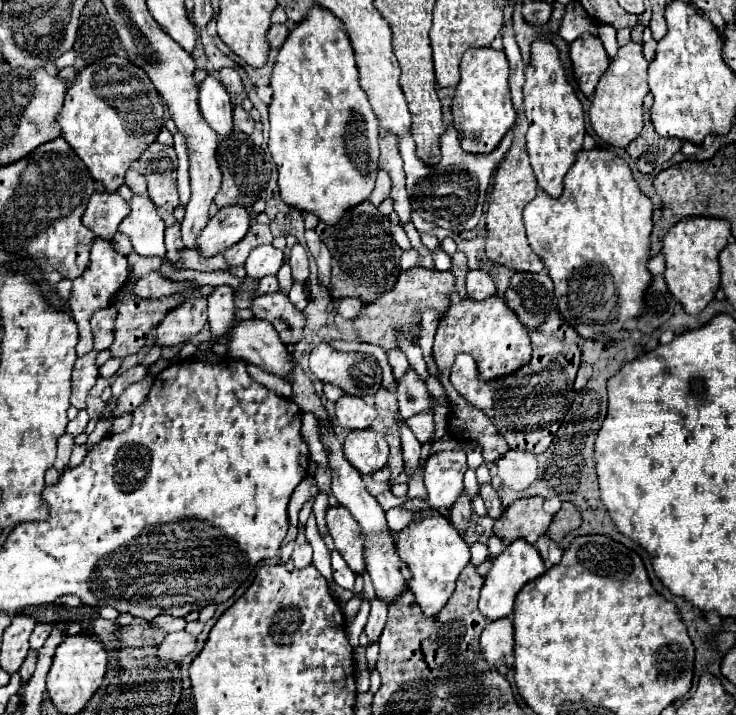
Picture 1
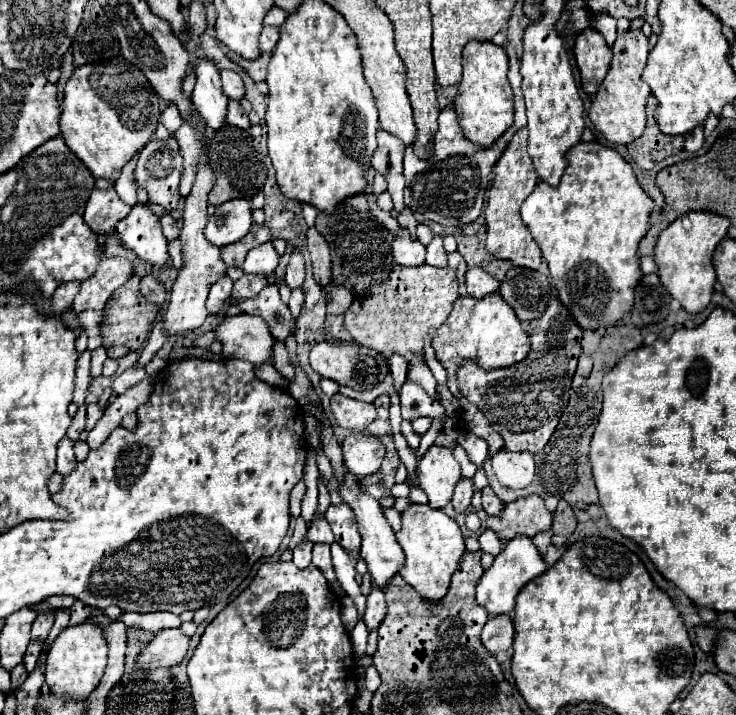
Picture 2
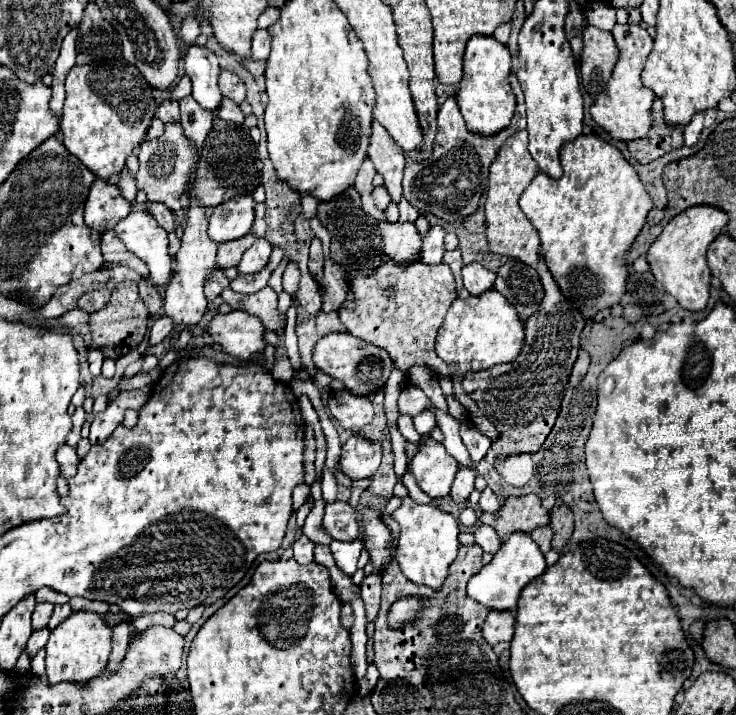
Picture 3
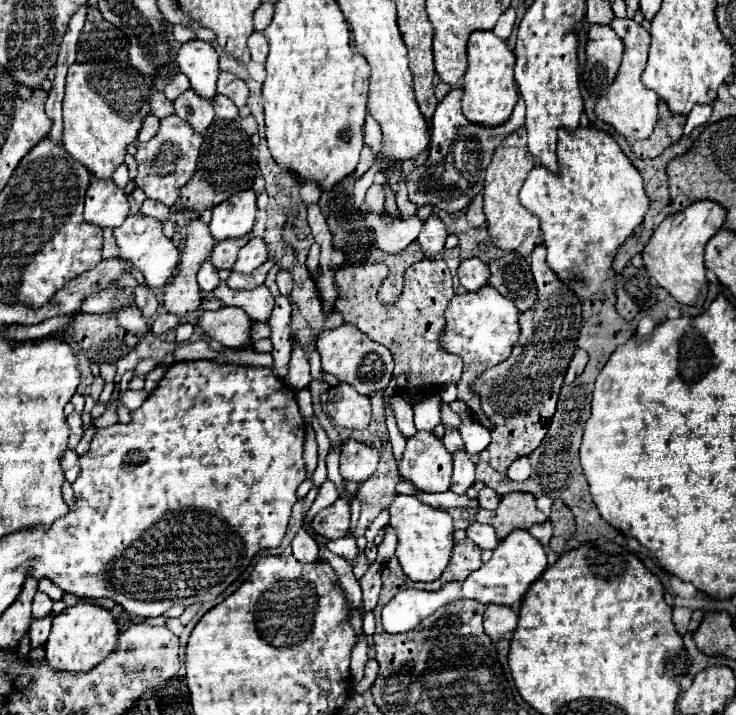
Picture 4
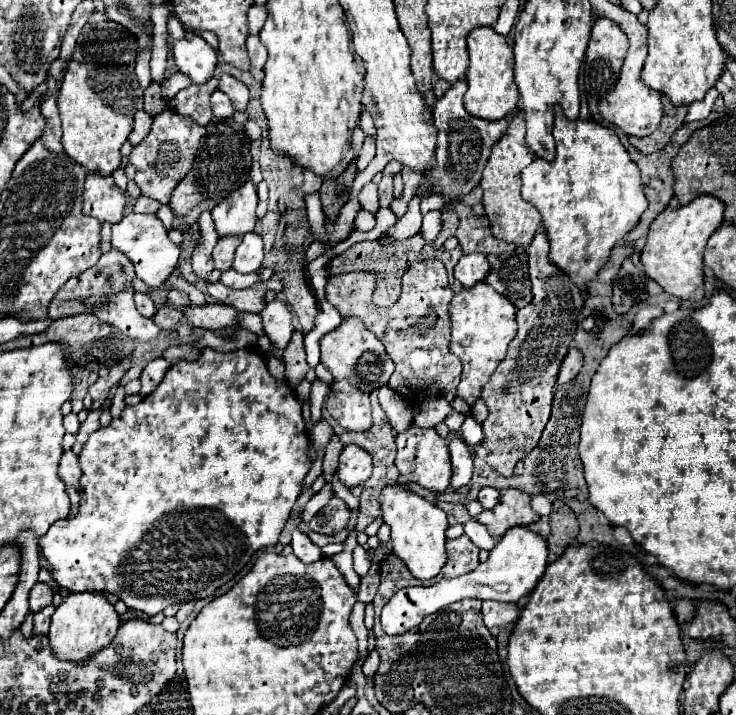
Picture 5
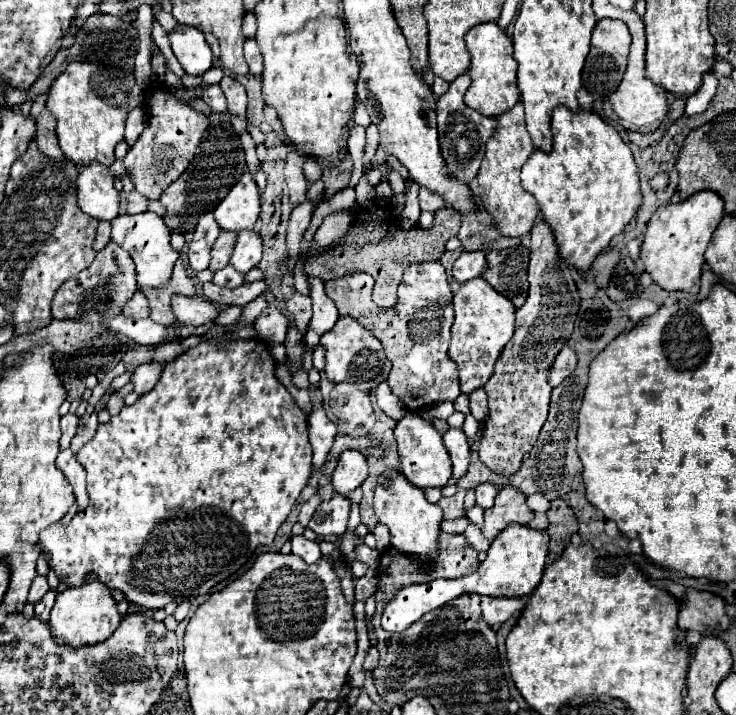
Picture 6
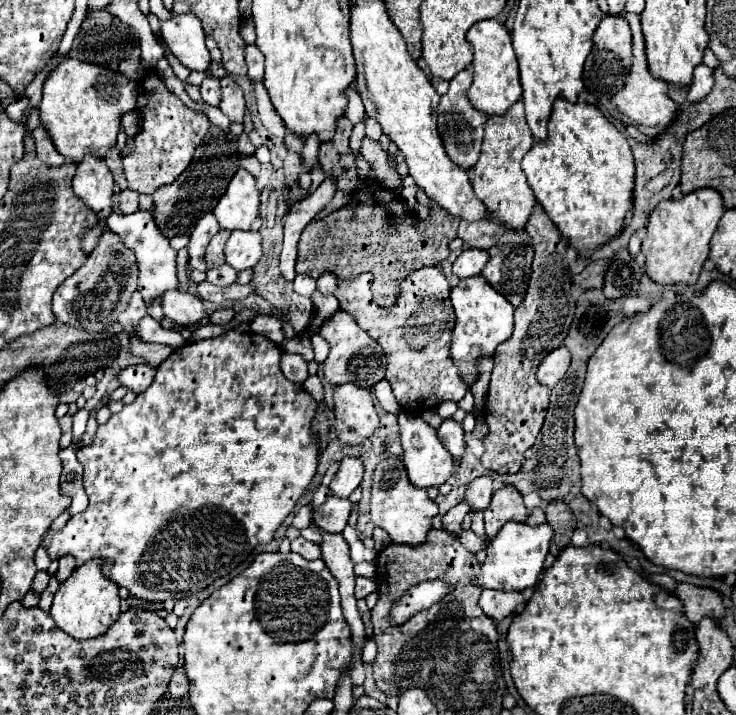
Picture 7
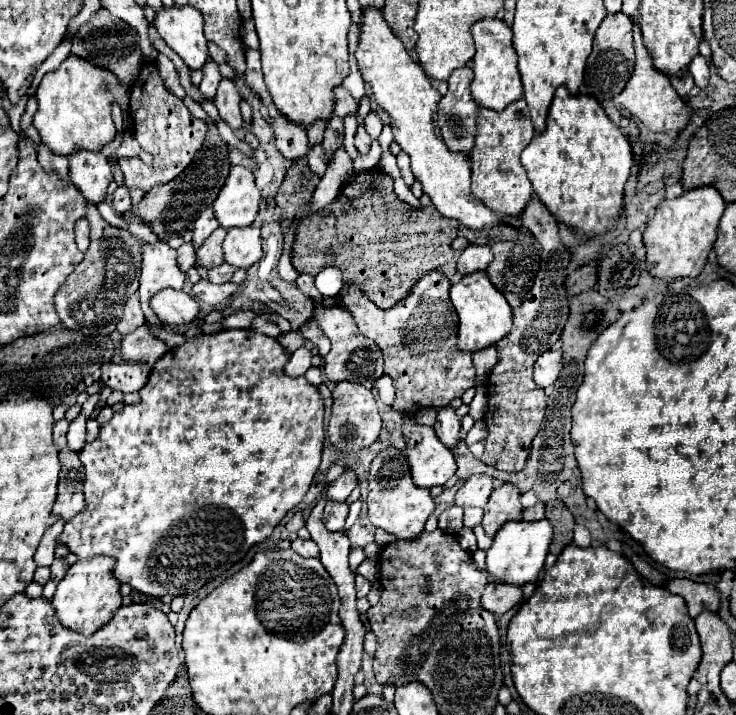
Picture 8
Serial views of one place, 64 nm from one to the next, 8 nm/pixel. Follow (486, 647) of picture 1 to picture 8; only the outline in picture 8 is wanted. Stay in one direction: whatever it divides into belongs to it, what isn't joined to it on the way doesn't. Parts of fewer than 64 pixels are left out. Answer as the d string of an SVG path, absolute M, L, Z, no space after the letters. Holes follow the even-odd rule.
M488 582L486 590L482 594L484 608L496 616L508 612L520 600L522 600L522 586L514 586L514 584L492 584L492 582Z

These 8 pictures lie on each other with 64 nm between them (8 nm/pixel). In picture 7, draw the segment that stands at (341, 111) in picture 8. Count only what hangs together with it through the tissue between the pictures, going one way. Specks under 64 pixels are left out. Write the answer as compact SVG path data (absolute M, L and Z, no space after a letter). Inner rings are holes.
M348 88L348 108L344 110L344 116L352 124L356 124L356 122L360 122L364 118L364 104L360 100L360 94L354 92L354 90L350 90L350 88Z

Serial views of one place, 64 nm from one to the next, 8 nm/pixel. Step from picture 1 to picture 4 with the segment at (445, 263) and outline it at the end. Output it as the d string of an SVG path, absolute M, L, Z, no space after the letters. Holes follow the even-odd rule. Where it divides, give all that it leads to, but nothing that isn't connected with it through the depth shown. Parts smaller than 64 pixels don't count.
M430 216L424 226L422 232L418 236L418 242L426 254L426 258L436 258L438 252L444 248L444 240L448 236L446 224L438 218L438 216Z

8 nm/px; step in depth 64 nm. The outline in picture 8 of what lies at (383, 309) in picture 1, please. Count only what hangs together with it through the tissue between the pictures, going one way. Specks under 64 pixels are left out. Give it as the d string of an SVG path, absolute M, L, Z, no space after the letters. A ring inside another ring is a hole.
M434 270L424 274L414 284L412 292L390 310L380 310L358 286L344 284L340 290L344 306L354 316L358 330L382 350L384 372L394 380L396 388L392 408L400 414L414 414L422 408L442 408L474 386L476 372L472 366L472 354L456 348L458 316L450 302L448 288L448 278Z

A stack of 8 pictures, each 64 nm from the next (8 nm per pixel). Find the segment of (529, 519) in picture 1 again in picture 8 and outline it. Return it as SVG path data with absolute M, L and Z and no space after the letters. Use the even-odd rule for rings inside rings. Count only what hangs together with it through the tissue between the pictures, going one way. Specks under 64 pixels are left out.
M502 484L492 492L488 504L484 506L482 518L482 526L490 538L494 538L504 522L522 518L522 504L518 498L520 492L514 484Z

